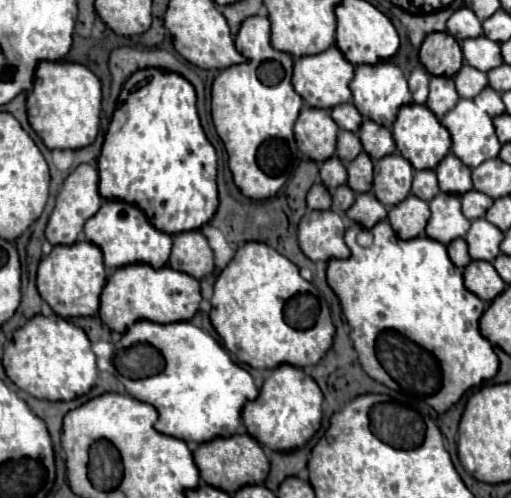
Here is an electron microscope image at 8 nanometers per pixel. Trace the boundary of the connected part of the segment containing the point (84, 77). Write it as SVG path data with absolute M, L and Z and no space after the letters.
M44 60L38 64L34 74L34 88L28 94L28 122L50 150L76 150L92 144L98 136L100 110L102 86L92 70L76 62Z

